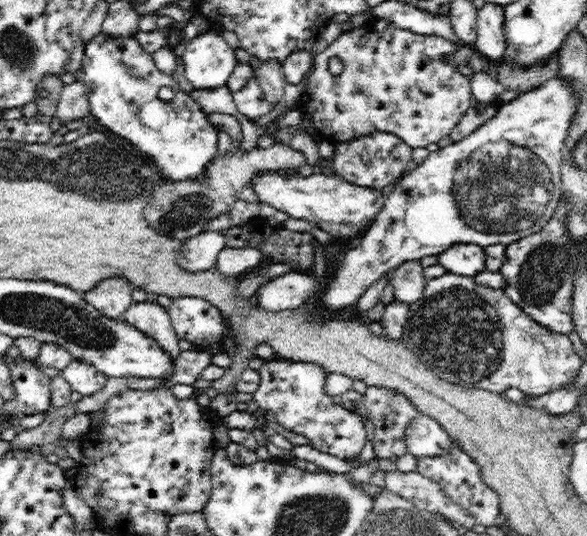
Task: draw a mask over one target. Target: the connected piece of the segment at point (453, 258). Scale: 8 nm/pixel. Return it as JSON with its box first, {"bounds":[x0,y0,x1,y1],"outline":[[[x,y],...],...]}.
{"bounds":[437,244,486,278],"outline":[[[456,244],[437,255],[437,260],[447,273],[459,276],[472,278],[486,271],[486,253],[478,245]]]}

